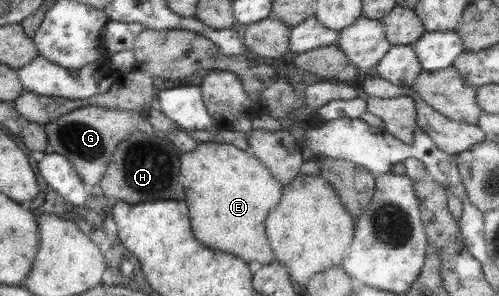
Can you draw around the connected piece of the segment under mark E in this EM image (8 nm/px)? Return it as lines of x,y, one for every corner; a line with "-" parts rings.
199,142
196,148
180,154
180,176
183,192
186,194
186,206
190,212
190,228
194,238
206,248
218,248
230,252
246,262
256,260
267,265
275,260
264,230
264,219
280,200
282,186
270,174
270,171
249,151
245,152
226,143

